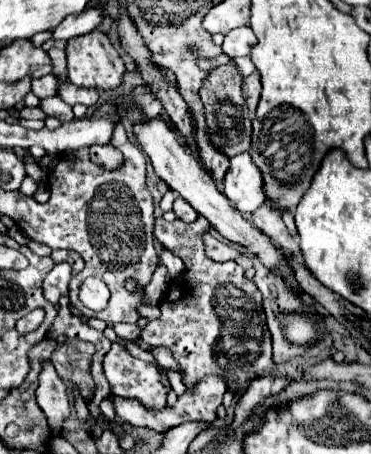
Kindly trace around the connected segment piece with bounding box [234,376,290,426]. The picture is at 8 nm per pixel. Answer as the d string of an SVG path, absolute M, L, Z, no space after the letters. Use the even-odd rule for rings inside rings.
M260 376L260 378L254 378L252 384L248 386L246 394L240 398L240 402L238 402L238 406L236 406L234 426L238 426L240 422L244 422L244 420L250 416L252 408L254 408L260 400L264 400L264 398L270 396L270 394L280 392L288 382L290 382L290 380L288 380L286 376Z

